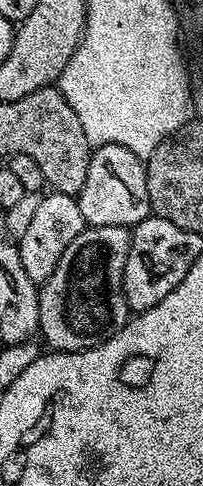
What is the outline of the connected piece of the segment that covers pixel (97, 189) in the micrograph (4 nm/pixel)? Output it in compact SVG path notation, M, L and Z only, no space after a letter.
M97 146L90 155L84 187L76 196L80 215L84 215L87 226L124 225L133 227L139 225L144 218L151 216L152 213L143 158L128 151L128 147Z

